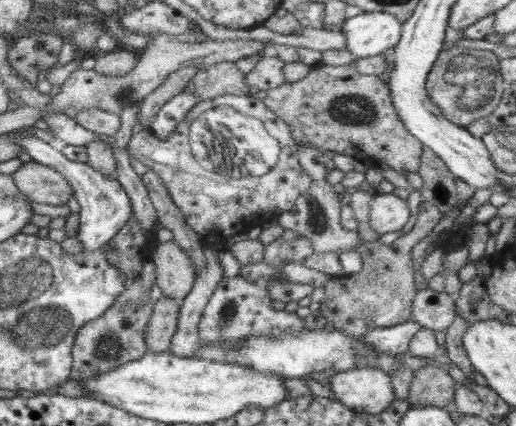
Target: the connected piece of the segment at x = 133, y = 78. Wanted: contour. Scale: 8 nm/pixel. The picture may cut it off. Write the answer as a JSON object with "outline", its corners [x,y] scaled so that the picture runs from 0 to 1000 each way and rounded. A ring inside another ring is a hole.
{"outline":[[[326,77],[295,80],[289,101],[269,124],[271,141],[260,160],[236,181],[213,183],[194,174],[182,162],[147,162],[124,195],[114,214],[101,223],[99,251],[95,258],[120,258],[128,249],[147,254],[151,263],[172,254],[190,254],[217,268],[233,268],[246,249],[277,235],[287,218],[298,216],[328,176],[329,169],[357,157],[384,157],[399,162],[409,153],[446,146],[457,148],[461,141],[488,131],[514,127],[512,101],[502,94],[432,94],[432,96],[391,96],[390,101],[349,99],[345,87]]]}

